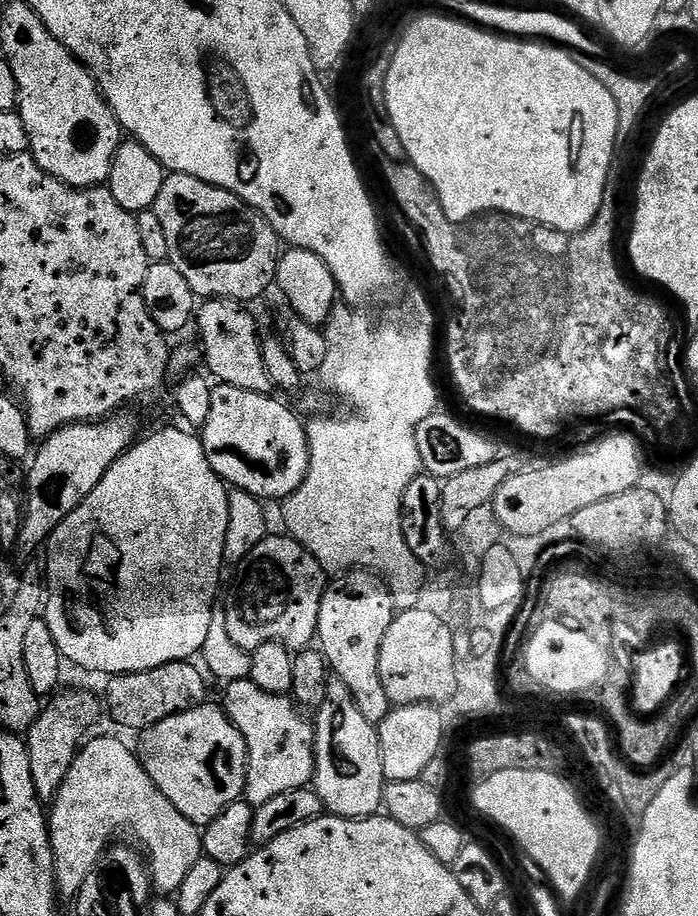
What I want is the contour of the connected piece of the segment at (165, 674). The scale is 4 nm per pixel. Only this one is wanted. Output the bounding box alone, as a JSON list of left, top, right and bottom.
[107,662,209,730]

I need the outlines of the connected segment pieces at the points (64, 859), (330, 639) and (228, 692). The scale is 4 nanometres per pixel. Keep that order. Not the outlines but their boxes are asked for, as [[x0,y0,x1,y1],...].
[[47,736,204,897],[316,570,398,726],[222,679,316,809]]

